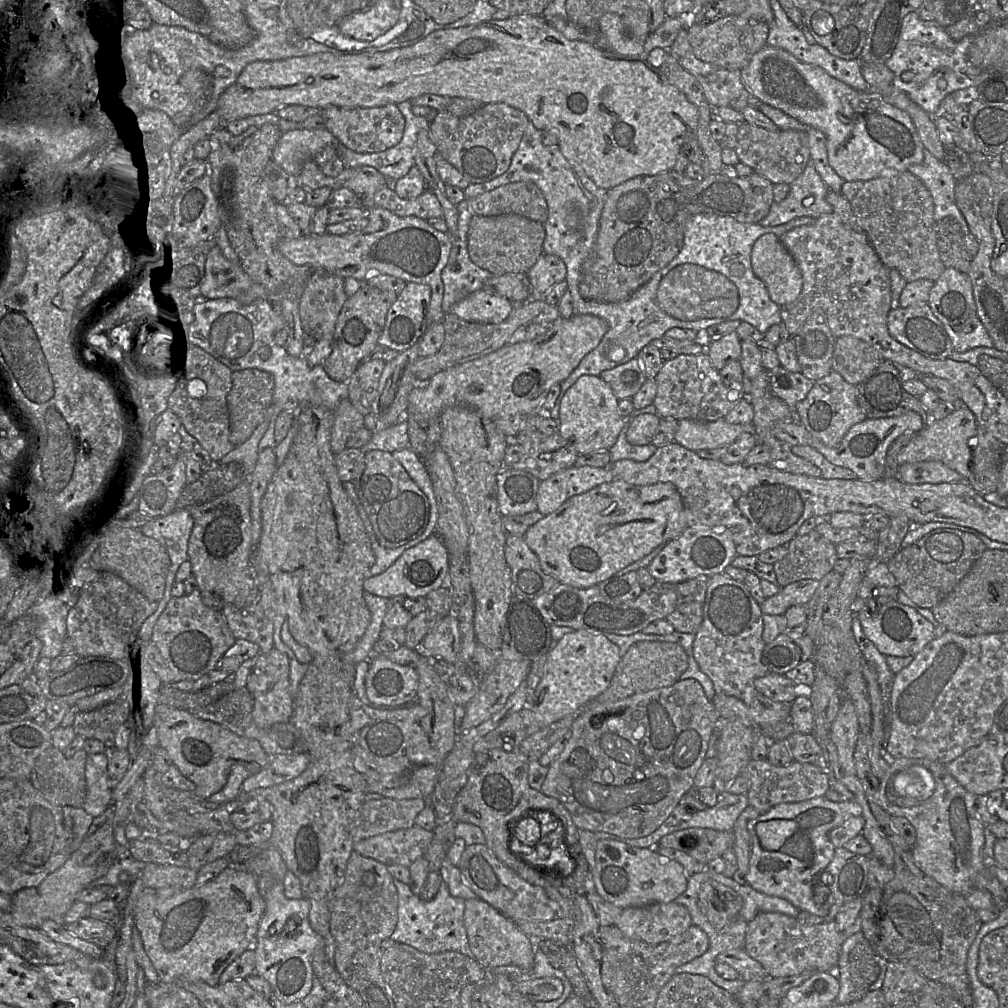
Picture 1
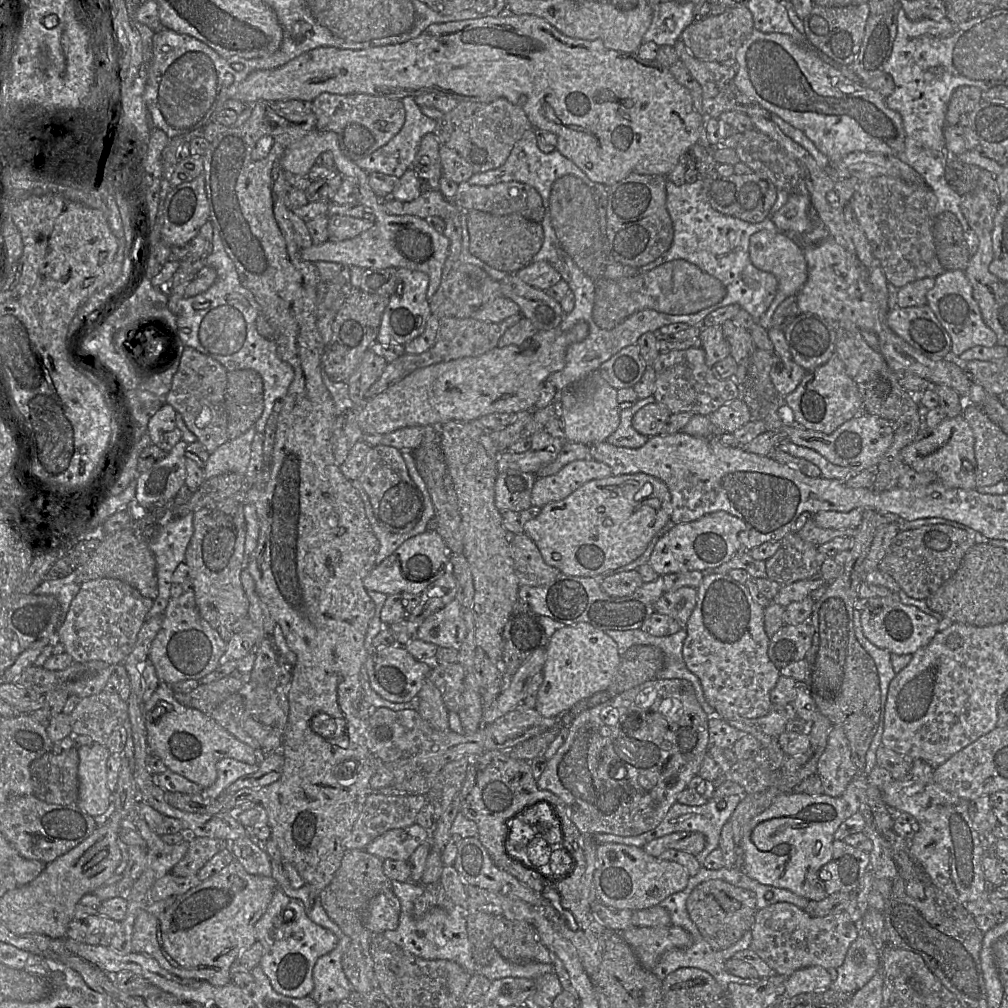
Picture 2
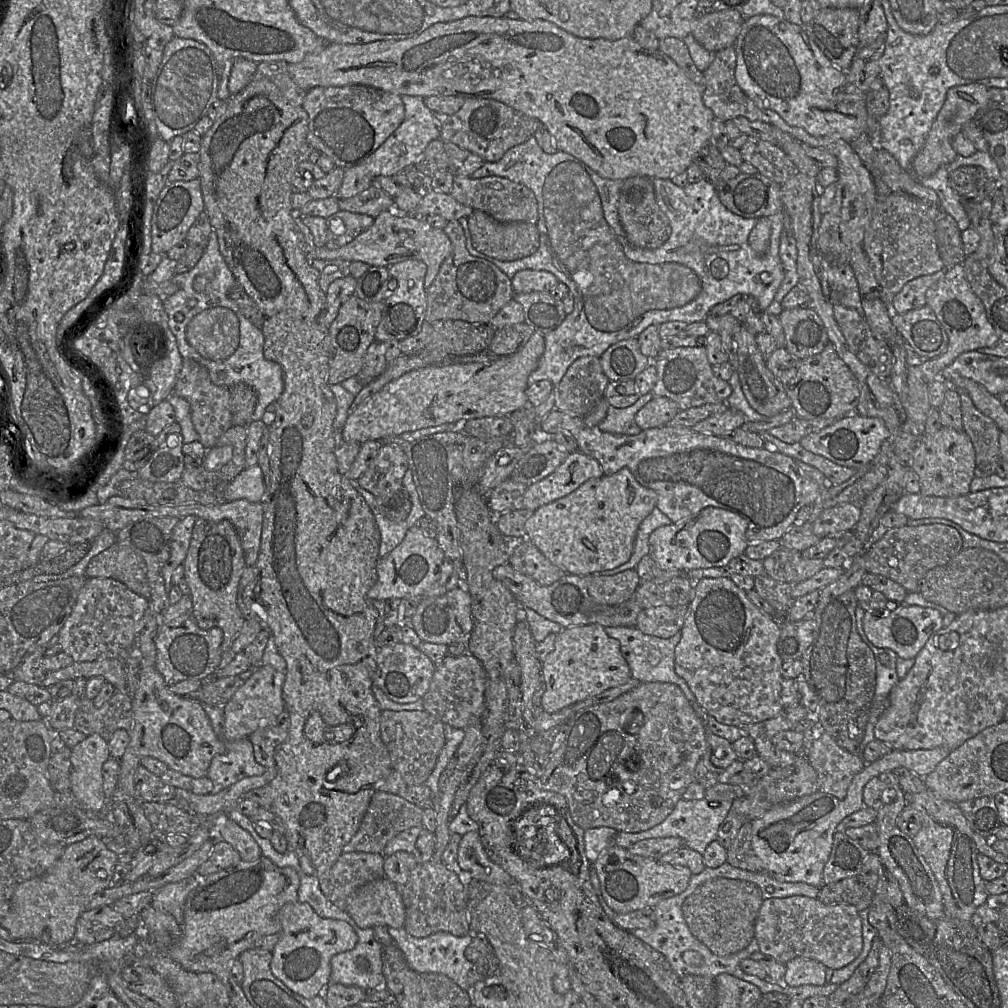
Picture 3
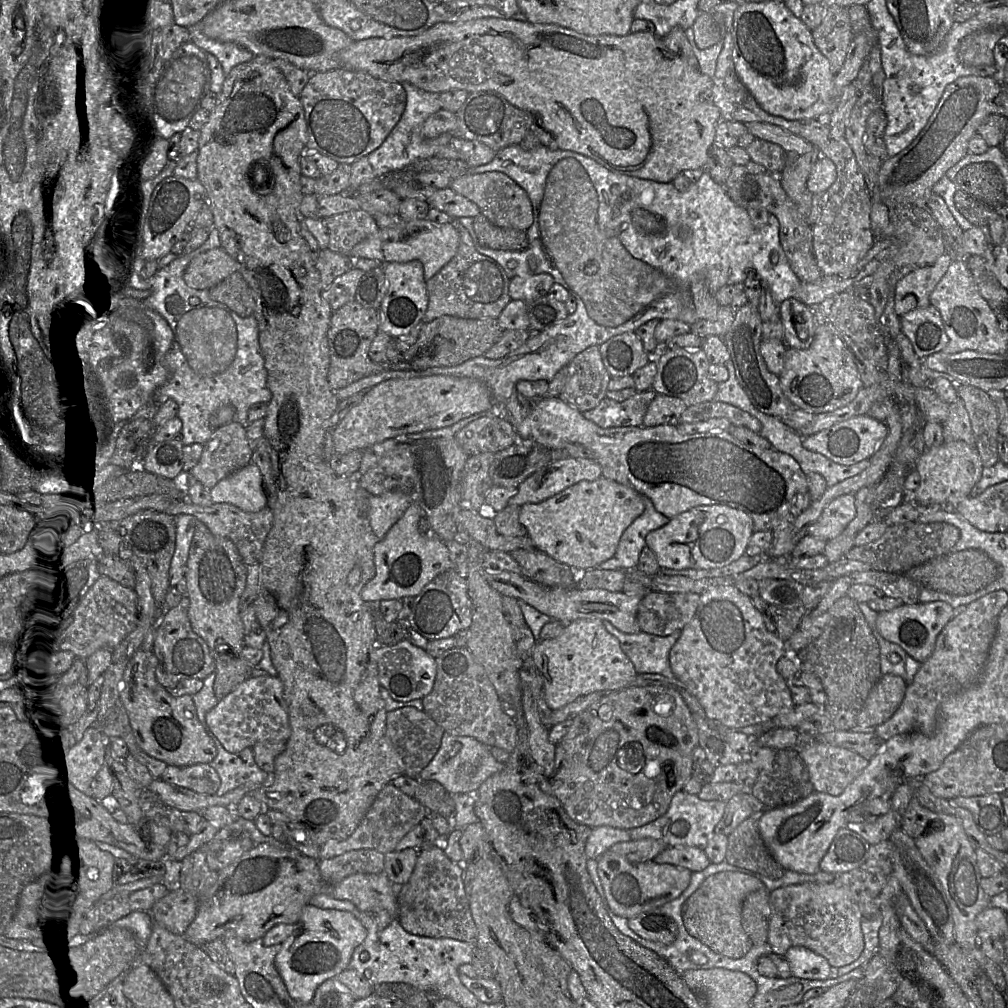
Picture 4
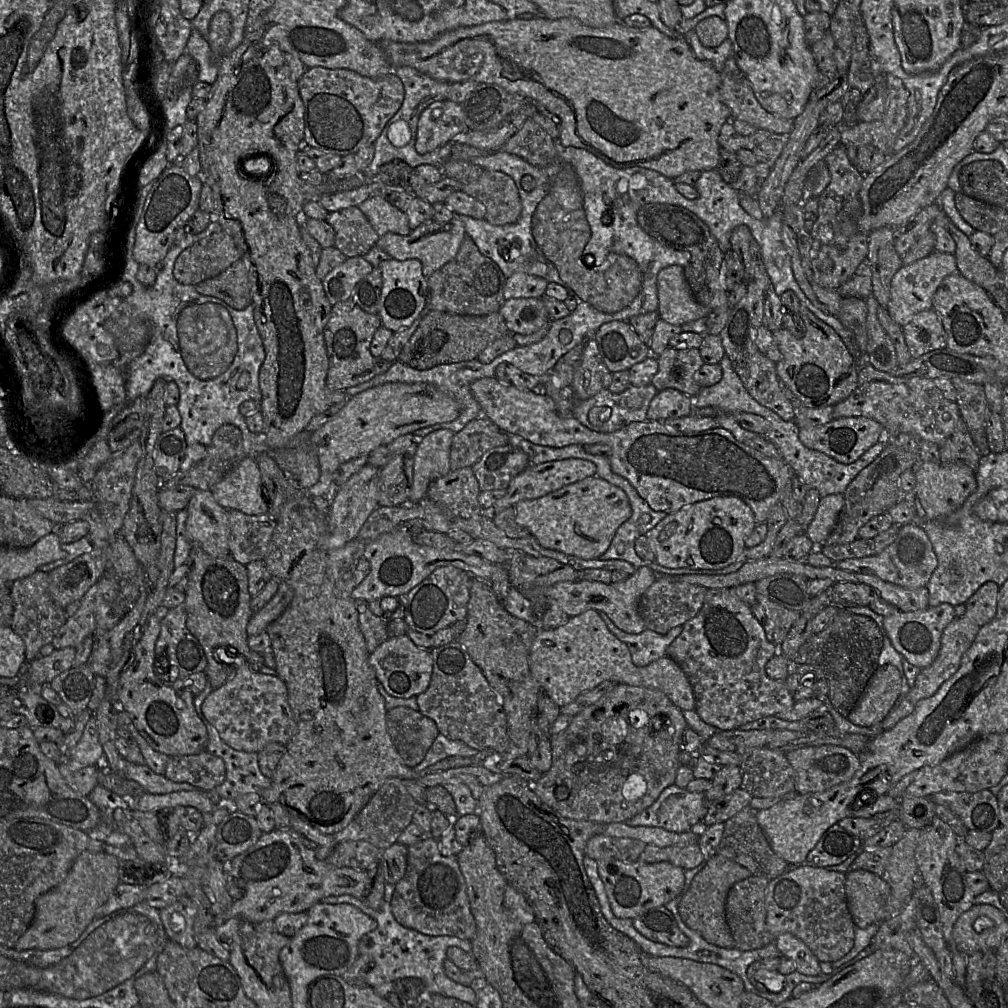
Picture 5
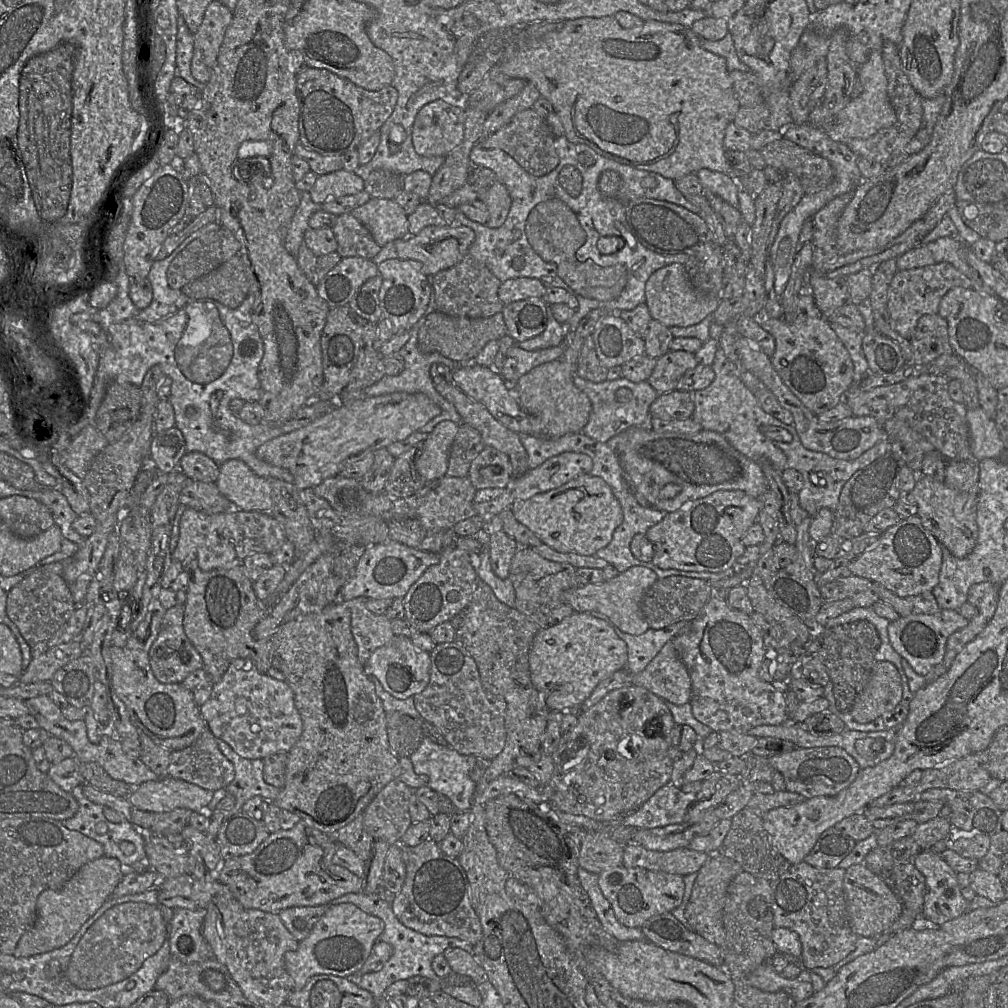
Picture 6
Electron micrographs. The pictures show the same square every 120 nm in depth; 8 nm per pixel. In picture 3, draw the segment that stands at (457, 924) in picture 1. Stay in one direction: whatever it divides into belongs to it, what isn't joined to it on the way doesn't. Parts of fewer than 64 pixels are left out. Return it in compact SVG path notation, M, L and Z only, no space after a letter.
M387 927L387 931L403 952L408 966L413 971L418 974L430 972L444 974L462 989L470 992L472 985L468 983L468 973L473 968L473 964L465 957L465 949L473 940L474 934L470 932L464 936L455 936L439 931L427 937L417 938L410 935L404 927Z

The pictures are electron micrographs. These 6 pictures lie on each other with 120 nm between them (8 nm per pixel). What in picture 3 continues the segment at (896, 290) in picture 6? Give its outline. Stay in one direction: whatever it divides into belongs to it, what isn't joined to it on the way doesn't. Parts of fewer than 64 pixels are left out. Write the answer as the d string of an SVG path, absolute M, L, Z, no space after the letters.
M946 268L929 275L919 276L908 283L894 296L892 308L896 314L918 309L927 304L926 292L941 277Z

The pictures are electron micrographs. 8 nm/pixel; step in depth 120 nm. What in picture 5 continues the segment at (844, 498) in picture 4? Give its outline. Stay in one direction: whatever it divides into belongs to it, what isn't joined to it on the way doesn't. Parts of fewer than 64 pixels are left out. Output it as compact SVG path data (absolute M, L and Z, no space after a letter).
M830 494L820 499L816 513L805 530L806 536L816 546L821 546L837 523L844 506L843 494Z

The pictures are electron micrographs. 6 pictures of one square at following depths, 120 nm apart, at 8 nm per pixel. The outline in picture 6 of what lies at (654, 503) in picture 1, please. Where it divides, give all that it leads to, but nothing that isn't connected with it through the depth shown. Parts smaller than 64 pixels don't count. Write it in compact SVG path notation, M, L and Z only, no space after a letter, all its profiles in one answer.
M591 474L579 475L556 489L516 501L511 509L515 518L528 527L544 544L558 552L585 556L593 556L598 550L606 547L611 542L615 529L623 521L623 510L612 488L603 478Z

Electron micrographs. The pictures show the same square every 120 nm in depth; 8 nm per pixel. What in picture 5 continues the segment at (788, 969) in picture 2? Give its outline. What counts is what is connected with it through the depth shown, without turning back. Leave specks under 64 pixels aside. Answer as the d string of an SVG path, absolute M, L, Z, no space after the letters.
M807 862L800 864L800 865L790 865L790 866L795 866L793 868L788 869L787 871L785 871L784 873L782 873L781 875L773 878L770 880L767 888L766 888L766 894L765 894L765 908L766 908L766 926L768 931L770 932L770 934L776 938L777 936L779 936L782 933L788 932L793 934L794 936L796 936L797 938L799 938L800 940L802 940L806 946L813 952L813 954L817 957L817 959L820 962L835 962L839 959L841 959L843 956L845 956L854 946L854 942L855 942L855 927L856 925L853 923L853 919L851 917L850 911L848 909L848 905L847 905L847 900L846 900L846 894L845 894L845 880L846 880L846 873L843 872L837 872L837 871L832 871L832 870L828 870L827 868L822 868L822 867L814 867L810 864L808 864Z

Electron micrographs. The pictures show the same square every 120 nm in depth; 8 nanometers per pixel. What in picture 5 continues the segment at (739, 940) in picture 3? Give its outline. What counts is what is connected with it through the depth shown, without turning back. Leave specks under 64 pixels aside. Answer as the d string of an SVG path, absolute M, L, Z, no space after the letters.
M718 853L707 858L705 865L694 876L688 891L678 905L684 923L710 944L721 948L735 948L734 939L726 922L725 901L731 887L751 875L747 868Z

